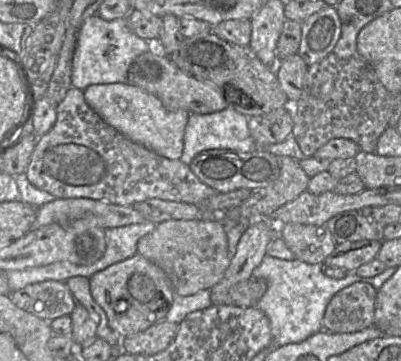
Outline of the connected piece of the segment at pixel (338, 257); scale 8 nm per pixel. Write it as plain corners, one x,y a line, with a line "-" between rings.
362,240
337,244
323,264
353,272
377,257
382,241

